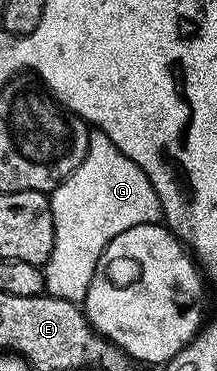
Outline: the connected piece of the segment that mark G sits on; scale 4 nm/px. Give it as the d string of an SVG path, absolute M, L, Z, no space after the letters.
M92 130L81 165L64 183L50 192L53 213L53 253L43 264L43 286L46 294L61 301L82 304L89 293L93 273L101 253L125 229L159 223L163 217L161 201L149 177L105 133Z

